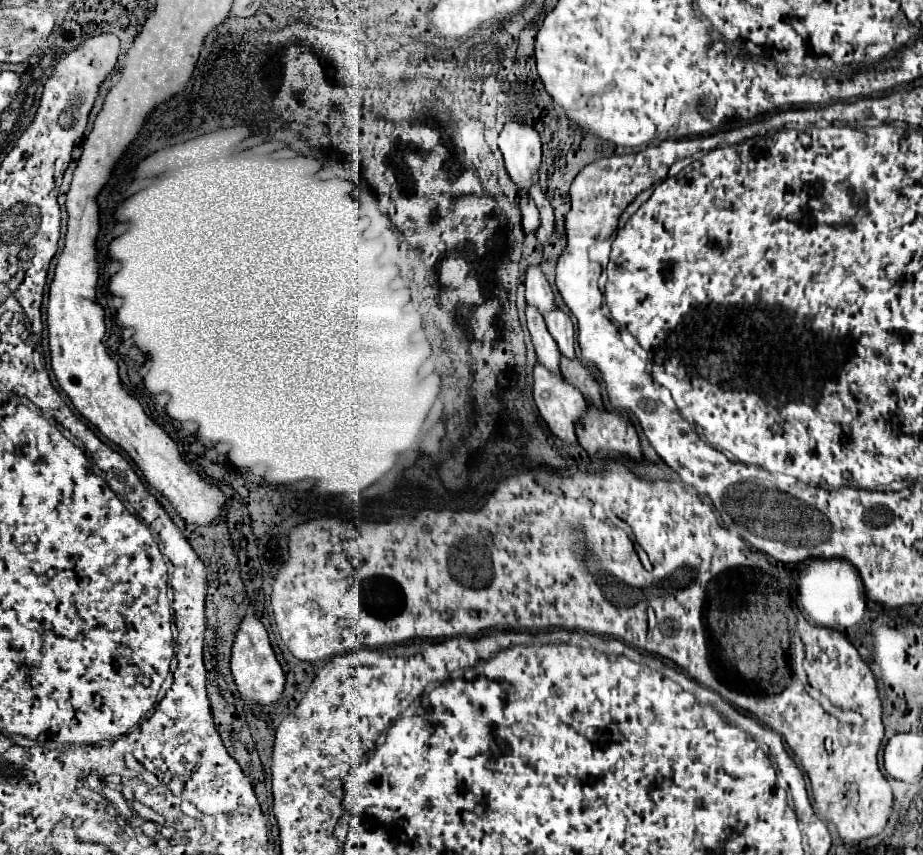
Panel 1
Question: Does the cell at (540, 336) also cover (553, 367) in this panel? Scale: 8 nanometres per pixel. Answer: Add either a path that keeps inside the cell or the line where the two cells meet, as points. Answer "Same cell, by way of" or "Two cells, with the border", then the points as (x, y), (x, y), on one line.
Same cell, by way of (545, 352)

